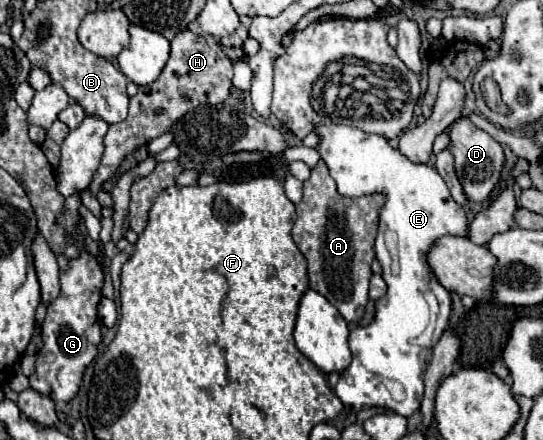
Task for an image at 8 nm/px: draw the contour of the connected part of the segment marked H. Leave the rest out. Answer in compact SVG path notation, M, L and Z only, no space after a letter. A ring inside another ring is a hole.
M181 31L171 41L171 57L157 81L139 87L137 95L129 101L129 115L125 121L111 125L105 135L105 153L101 165L95 173L89 191L97 195L101 183L115 175L125 155L133 153L137 147L147 145L151 139L163 135L171 125L175 125L187 111L199 105L217 105L229 97L229 83L233 79L233 63L225 59L223 51L209 37L195 35L193 31Z

